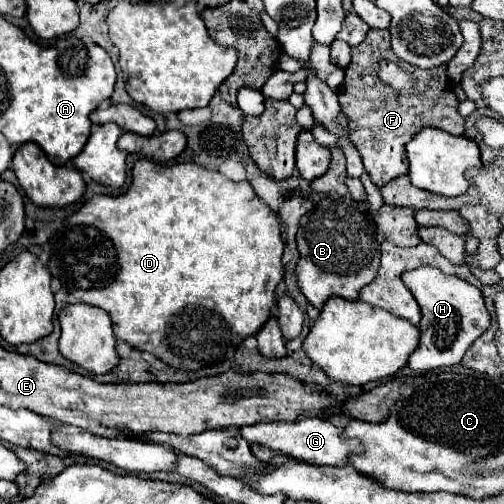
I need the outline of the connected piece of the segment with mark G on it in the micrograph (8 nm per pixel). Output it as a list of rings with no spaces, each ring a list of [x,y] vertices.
[[[301,418],[299,422],[267,422],[267,424],[253,424],[241,426],[241,436],[249,444],[263,444],[271,450],[277,450],[289,458],[309,464],[327,464],[327,466],[345,466],[349,454],[363,452],[361,442],[349,440],[343,436],[343,428],[335,426],[331,420],[319,418]]]

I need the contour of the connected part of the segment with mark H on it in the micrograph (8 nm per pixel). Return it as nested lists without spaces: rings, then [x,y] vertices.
[[[423,266],[405,272],[403,282],[413,292],[421,308],[421,322],[419,322],[421,338],[417,350],[409,356],[407,366],[415,372],[425,372],[441,366],[459,364],[467,348],[473,344],[473,340],[477,340],[489,328],[491,316],[485,308],[483,294],[465,280],[457,276],[445,276],[433,266]]]

